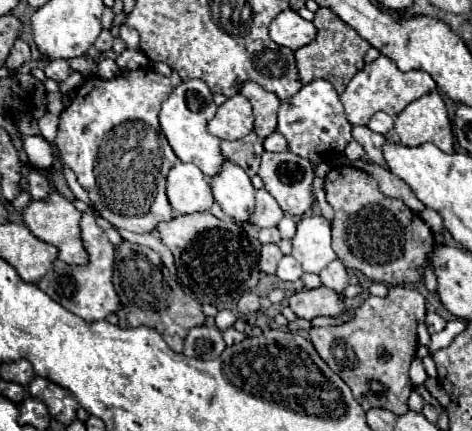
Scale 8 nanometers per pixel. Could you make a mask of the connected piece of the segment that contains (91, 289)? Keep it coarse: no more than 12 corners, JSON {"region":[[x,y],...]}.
{"region":[[94,215],[80,221],[86,265],[58,259],[38,281],[86,323],[118,311],[114,245]]}

